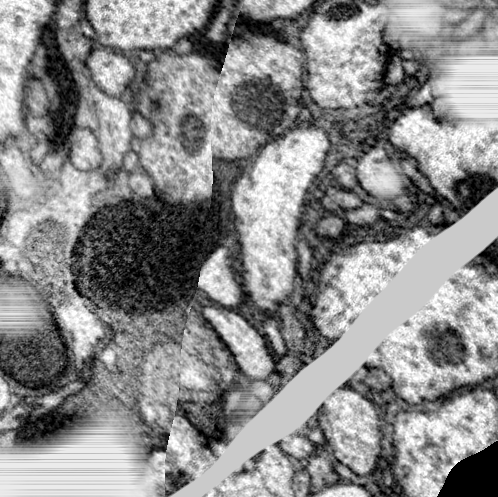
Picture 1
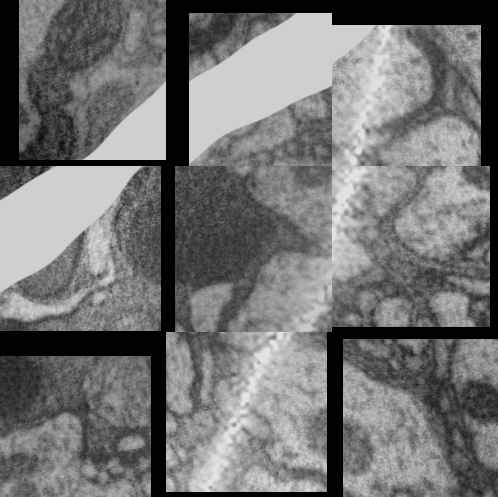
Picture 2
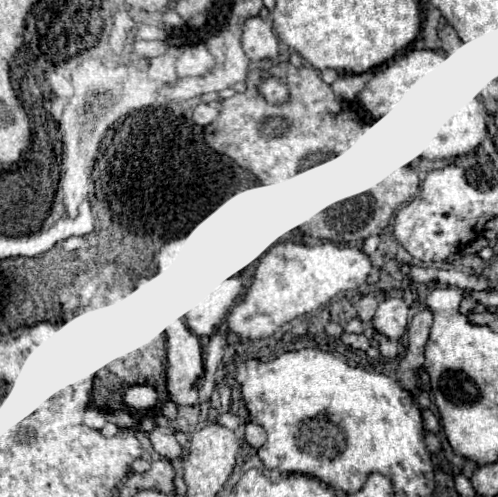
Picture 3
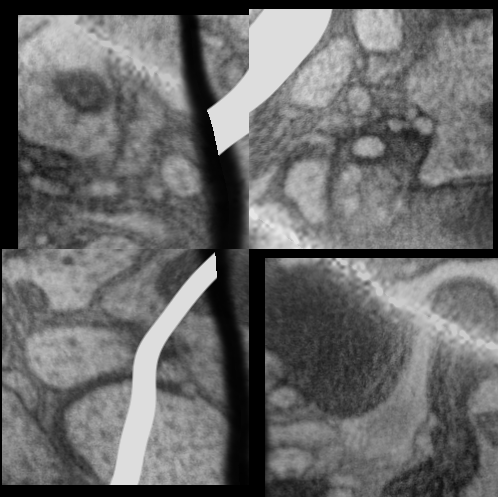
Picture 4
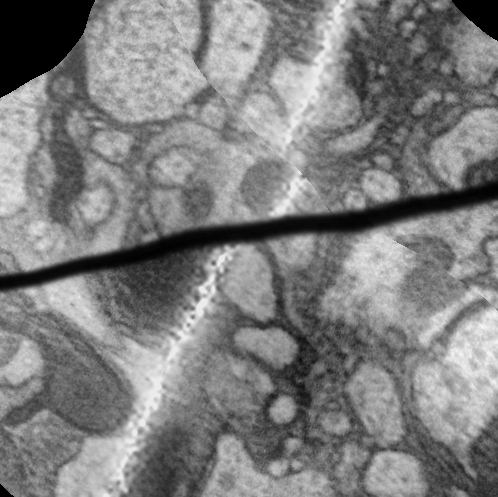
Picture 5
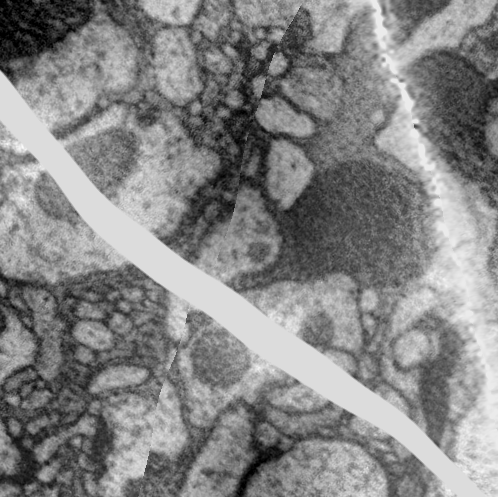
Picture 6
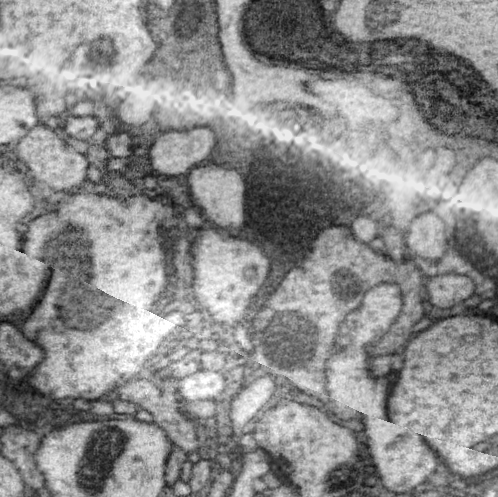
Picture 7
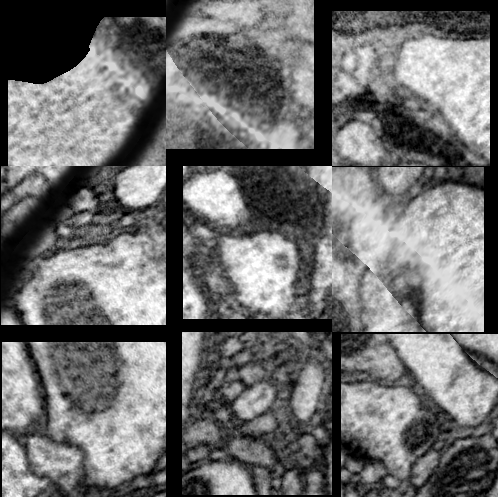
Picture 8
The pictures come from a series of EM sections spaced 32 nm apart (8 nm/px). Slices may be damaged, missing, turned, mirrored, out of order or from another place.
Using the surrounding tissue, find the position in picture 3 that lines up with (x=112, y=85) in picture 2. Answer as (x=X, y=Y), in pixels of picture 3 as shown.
(x=98, y=84)

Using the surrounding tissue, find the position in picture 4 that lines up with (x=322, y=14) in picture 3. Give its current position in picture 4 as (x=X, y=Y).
(x=196, y=450)

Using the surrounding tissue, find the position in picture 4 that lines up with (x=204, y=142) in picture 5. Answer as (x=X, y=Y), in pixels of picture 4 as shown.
(x=207, y=365)

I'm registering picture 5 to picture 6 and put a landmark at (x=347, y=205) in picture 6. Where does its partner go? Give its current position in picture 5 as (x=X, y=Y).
(x=183, y=282)

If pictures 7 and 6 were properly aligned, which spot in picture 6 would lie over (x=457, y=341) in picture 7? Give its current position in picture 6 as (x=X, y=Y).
(x=347, y=467)

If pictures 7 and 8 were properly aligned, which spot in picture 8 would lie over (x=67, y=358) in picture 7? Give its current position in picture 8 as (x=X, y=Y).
(x=105, y=444)

